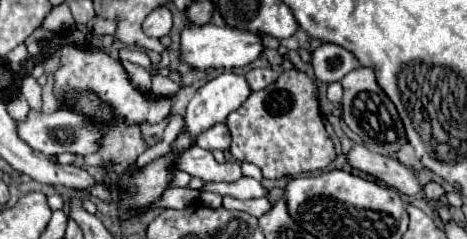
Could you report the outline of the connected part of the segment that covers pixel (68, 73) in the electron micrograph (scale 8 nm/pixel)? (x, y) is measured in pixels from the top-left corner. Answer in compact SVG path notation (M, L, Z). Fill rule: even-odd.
M65 45L61 49L61 67L55 73L55 85L57 91L63 89L89 89L95 91L103 101L107 101L129 125L141 125L141 123L157 123L163 117L169 115L173 99L149 99L145 93L135 89L121 65L121 61L113 59L111 55L103 51L91 51L77 45Z

